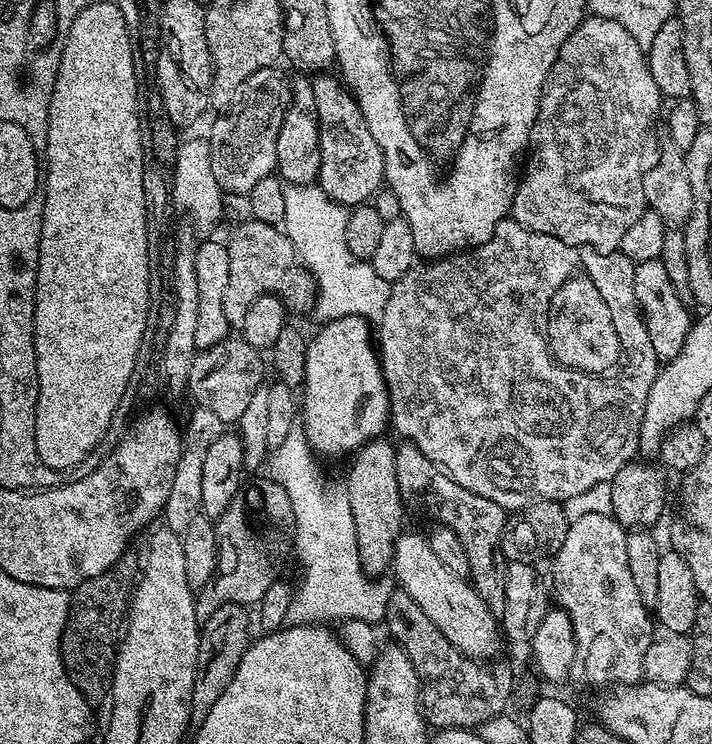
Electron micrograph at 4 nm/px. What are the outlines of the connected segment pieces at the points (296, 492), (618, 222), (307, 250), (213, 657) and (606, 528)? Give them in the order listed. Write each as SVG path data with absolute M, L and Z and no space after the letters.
M295 426L290 430L290 434L283 440L282 446L271 449L270 459L266 464L267 475L274 482L278 482L278 486L282 486L282 490L286 490L286 495L290 497L290 506L294 509L294 522L296 523L296 539L294 541L294 556L295 559L300 559L300 588L295 589L294 599L290 606L290 614L288 615L288 624L295 626L297 624L310 624L313 622L332 622L328 620L338 620L337 622L345 622L352 619L357 619L361 622L379 625L383 621L386 614L386 606L390 602L390 594L394 591L393 585L387 584L387 579L373 578L367 576L362 570L362 562L358 556L358 538L354 534L354 514L350 514L350 502L347 495L343 491L335 492L334 489L328 485L328 480L324 477L324 472L320 469L321 461L318 459L315 452L312 451L308 444L308 439L304 436L304 429L300 426Z
M585 15L580 25L574 30L574 34L570 34L566 38L566 42L562 42L562 46L558 50L558 58L544 83L538 114L532 127L530 151L527 153L526 163L522 168L522 179L516 185L510 213L511 219L535 232L550 234L574 248L601 254L615 253L622 242L622 234L626 234L626 230L630 226L634 226L634 222L638 222L638 218L646 210L644 191L642 190L645 165L640 164L640 155L644 152L644 139L648 136L648 127L651 126L652 119L660 112L660 103L662 103L662 97L658 86L654 86L654 78L650 78L645 49L640 48L638 42L634 42L634 38L630 38L630 34L622 26L618 26L618 22L601 16Z
M290 184L284 189L284 222L282 230L290 238L294 250L308 269L308 275L314 281L316 299L314 313L317 321L327 322L343 316L379 317L386 306L386 298L390 287L389 281L378 278L374 274L374 266L366 260L356 260L350 254L350 246L346 246L346 218L349 209L343 204L334 202L316 184Z
M242 604L218 606L208 620L203 621L198 646L198 666L194 678L194 694L192 695L192 724L200 725L210 714L214 702L222 698L226 686L230 686L230 678L234 678L234 670L238 670L238 662L250 643L248 636L249 609Z
M582 514L582 518L569 523L566 542L562 542L562 550L558 550L554 557L556 565L552 568L550 584L554 589L555 603L570 614L574 626L576 653L571 679L580 684L607 689L621 684L639 684L644 675L643 656L654 639L654 620L638 594L638 586L634 586L630 578L630 566L626 566L627 537L624 525L611 514Z

